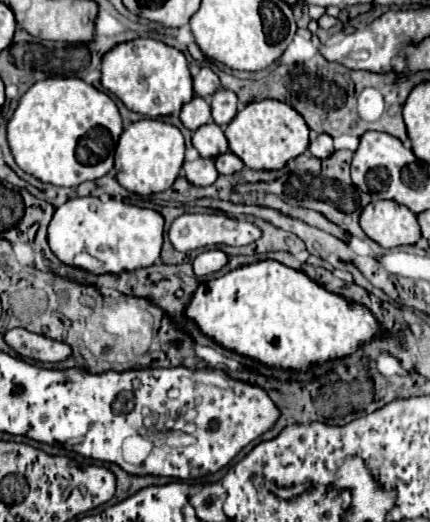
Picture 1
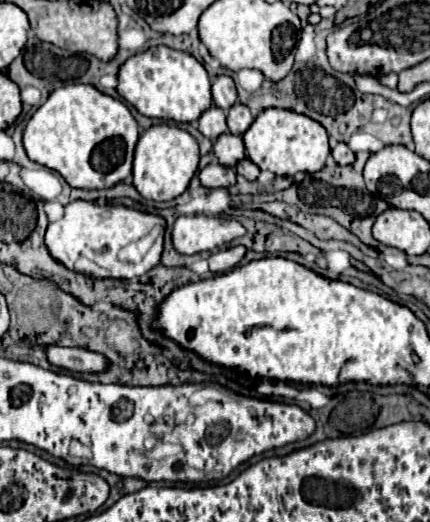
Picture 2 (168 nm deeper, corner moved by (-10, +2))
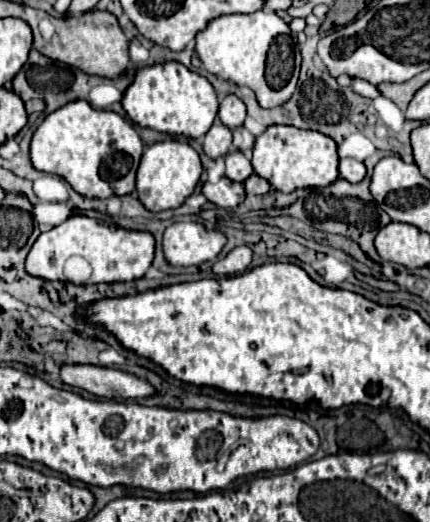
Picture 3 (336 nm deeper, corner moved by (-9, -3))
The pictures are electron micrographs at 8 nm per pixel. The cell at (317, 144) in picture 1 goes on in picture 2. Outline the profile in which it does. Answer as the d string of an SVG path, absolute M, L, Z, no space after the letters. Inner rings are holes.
M338 144L336 148L332 148L332 156L336 158L336 162L340 164L340 166L348 166L348 164L352 164L354 160L356 160L356 156L354 156L354 152L346 146L346 144Z

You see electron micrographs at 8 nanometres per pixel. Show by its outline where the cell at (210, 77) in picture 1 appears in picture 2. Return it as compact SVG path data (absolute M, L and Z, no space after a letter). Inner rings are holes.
M218 76L214 80L214 84L212 84L212 100L222 110L228 110L238 102L236 86L234 86L230 76Z

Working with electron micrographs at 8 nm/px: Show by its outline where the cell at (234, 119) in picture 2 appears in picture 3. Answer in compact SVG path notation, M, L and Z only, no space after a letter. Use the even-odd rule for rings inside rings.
M243 125L237 127L237 129L233 129L233 147L235 147L235 149L247 153L247 151L251 151L253 141L255 141L255 137L253 137Z

